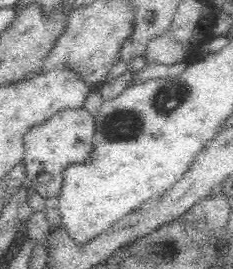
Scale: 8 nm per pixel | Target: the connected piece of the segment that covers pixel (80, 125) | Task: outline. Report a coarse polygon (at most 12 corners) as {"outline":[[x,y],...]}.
{"outline":[[65,108],[24,137],[30,185],[55,203],[93,151],[95,116]]}

